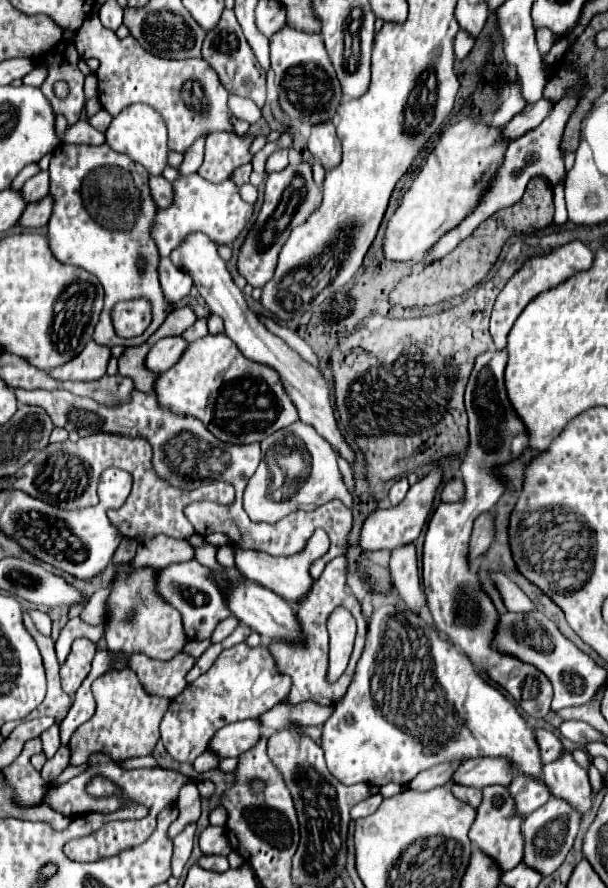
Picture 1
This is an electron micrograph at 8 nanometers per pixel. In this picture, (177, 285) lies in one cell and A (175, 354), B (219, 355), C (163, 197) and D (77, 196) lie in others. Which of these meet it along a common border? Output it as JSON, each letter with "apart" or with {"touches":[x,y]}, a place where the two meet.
{"A":"apart","B":"apart","C":"apart","D":{"touches":[162,289]}}

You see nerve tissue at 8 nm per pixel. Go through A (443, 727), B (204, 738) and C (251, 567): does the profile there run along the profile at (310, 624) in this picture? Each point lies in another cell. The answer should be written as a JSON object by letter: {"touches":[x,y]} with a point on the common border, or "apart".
{"A":{"touches":[357,661]},"B":{"touches":[280,671]},"C":{"touches":[306,595]}}

